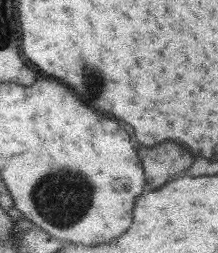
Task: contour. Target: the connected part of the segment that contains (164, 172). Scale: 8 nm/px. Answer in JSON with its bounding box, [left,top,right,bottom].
[138,141,194,187]

